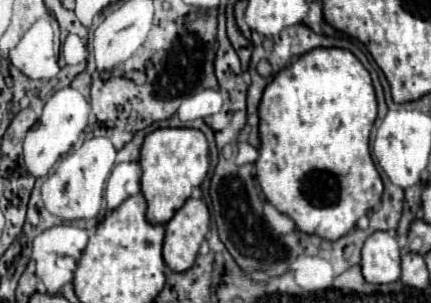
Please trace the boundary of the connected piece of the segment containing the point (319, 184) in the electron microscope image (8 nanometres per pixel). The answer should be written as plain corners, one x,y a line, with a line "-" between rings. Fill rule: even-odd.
313,49
301,55
291,67
281,69
265,87
259,105
259,159
257,181
267,201
289,215
303,233
323,239
347,235
359,217
381,201
383,181
369,153
369,135
377,117
377,99
369,71
347,49

